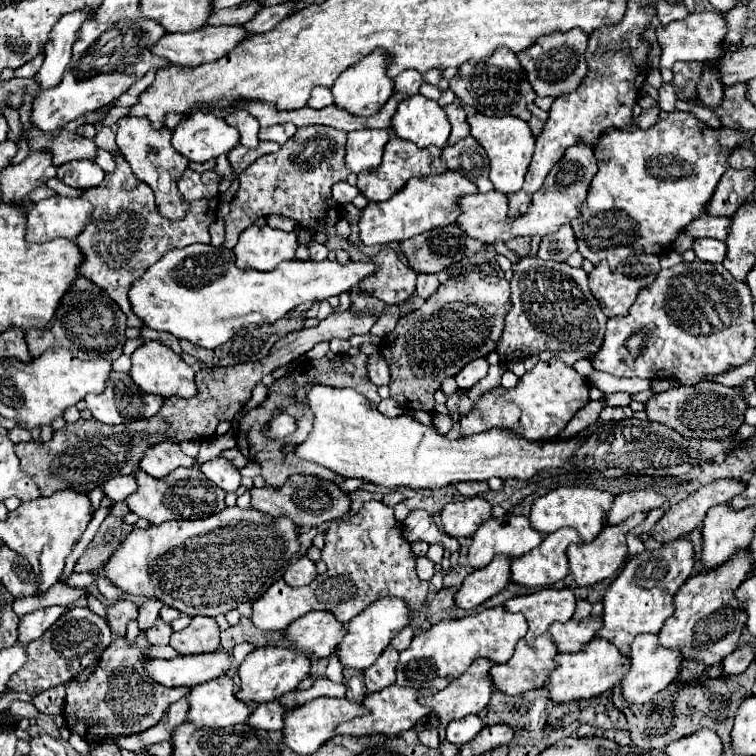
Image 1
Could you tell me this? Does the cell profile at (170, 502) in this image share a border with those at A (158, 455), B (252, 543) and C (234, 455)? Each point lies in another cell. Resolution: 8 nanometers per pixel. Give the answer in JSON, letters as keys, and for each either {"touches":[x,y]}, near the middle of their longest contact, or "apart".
{"A":{"touches":[164,475]},"B":{"touches":[188,519]},"C":"apart"}

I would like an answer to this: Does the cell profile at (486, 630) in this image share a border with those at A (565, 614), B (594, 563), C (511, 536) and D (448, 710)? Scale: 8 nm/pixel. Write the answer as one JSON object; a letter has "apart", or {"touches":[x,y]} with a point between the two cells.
{"A":{"touches":[519,613]},"B":"apart","C":"apart","D":{"touches":[467,669]}}

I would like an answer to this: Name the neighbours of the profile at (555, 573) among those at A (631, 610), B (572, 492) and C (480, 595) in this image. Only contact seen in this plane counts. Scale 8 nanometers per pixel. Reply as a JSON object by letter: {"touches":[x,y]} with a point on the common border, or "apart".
{"A":"apart","B":{"touches":[569,527]},"C":{"touches":[510,570]}}

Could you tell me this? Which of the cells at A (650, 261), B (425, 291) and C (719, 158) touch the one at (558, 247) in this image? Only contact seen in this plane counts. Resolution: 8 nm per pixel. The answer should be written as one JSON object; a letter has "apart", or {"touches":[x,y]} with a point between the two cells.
{"A":"apart","B":"apart","C":{"touches":[573,235]}}

